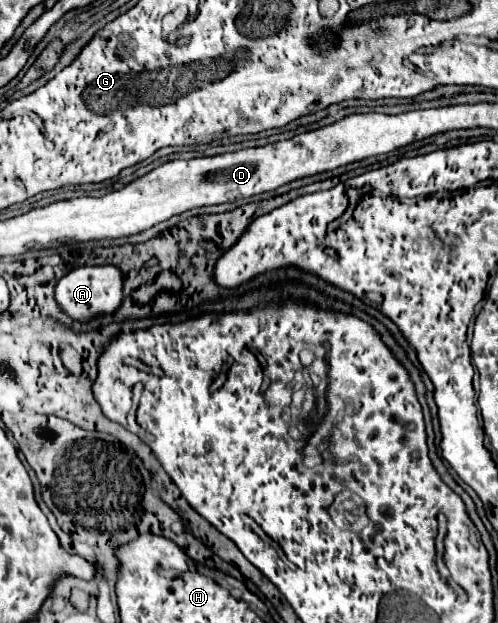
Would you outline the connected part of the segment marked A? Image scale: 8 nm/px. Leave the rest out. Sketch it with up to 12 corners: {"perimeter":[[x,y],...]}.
{"perimeter":[[79,266],[59,280],[55,300],[87,322],[121,306],[117,266]]}

